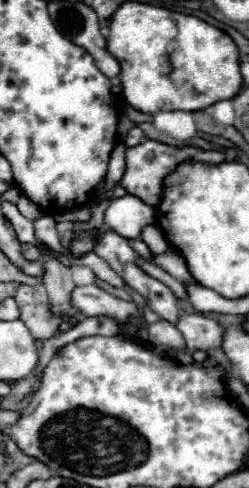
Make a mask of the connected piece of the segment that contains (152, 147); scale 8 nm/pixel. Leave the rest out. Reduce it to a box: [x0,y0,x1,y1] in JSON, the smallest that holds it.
[122,140,226,206]

